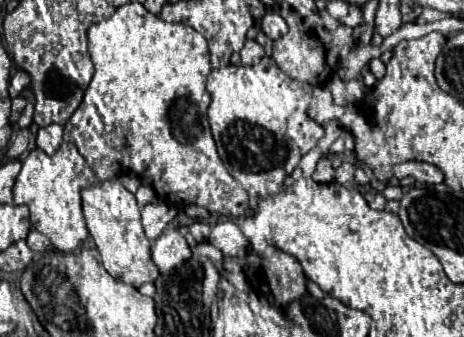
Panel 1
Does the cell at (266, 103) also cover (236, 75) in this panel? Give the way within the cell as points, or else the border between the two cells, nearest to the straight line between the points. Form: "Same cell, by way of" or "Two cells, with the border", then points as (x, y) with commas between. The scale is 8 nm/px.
Same cell, by way of (245, 94)

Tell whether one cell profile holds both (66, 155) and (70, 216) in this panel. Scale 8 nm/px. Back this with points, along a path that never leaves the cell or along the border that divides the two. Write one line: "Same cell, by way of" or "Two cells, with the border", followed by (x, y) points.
Same cell, by way of (61, 159), (67, 170), (69, 193), (74, 215)

